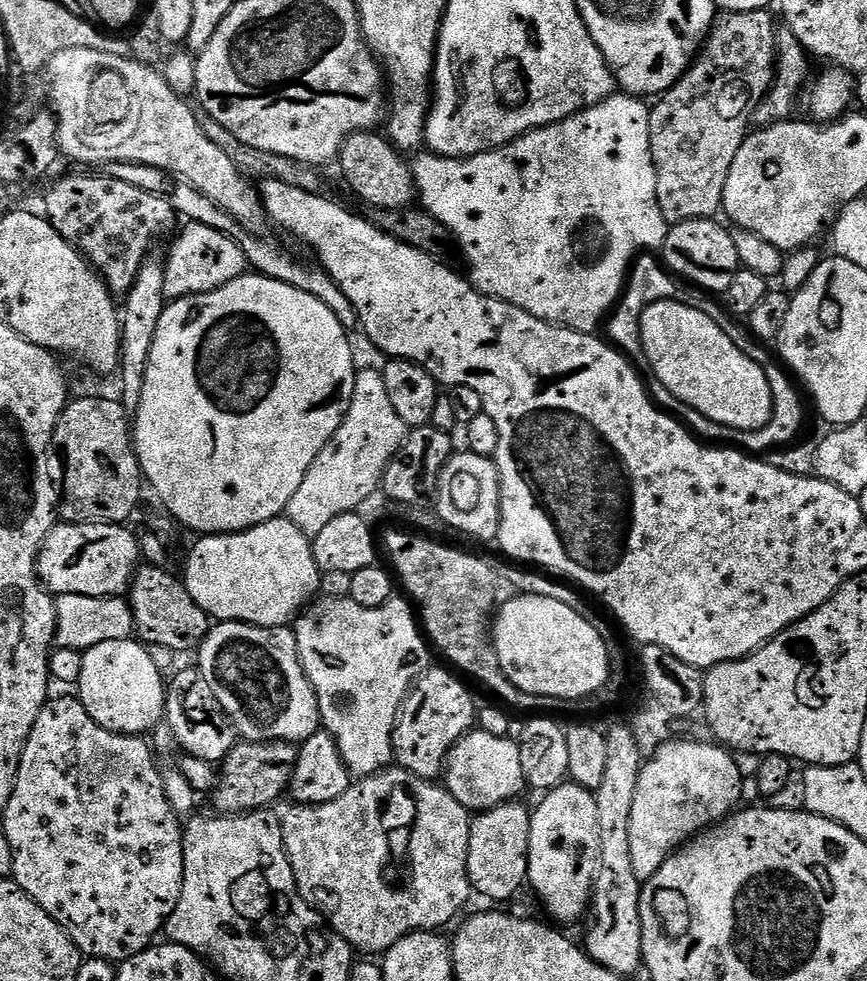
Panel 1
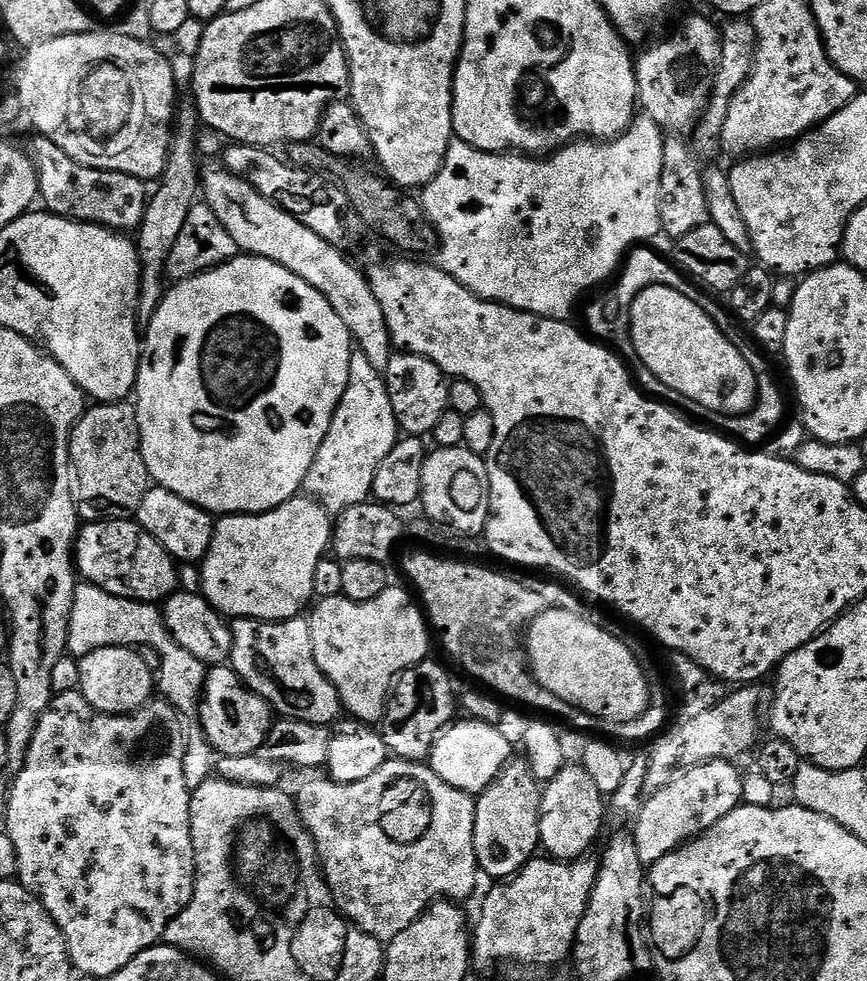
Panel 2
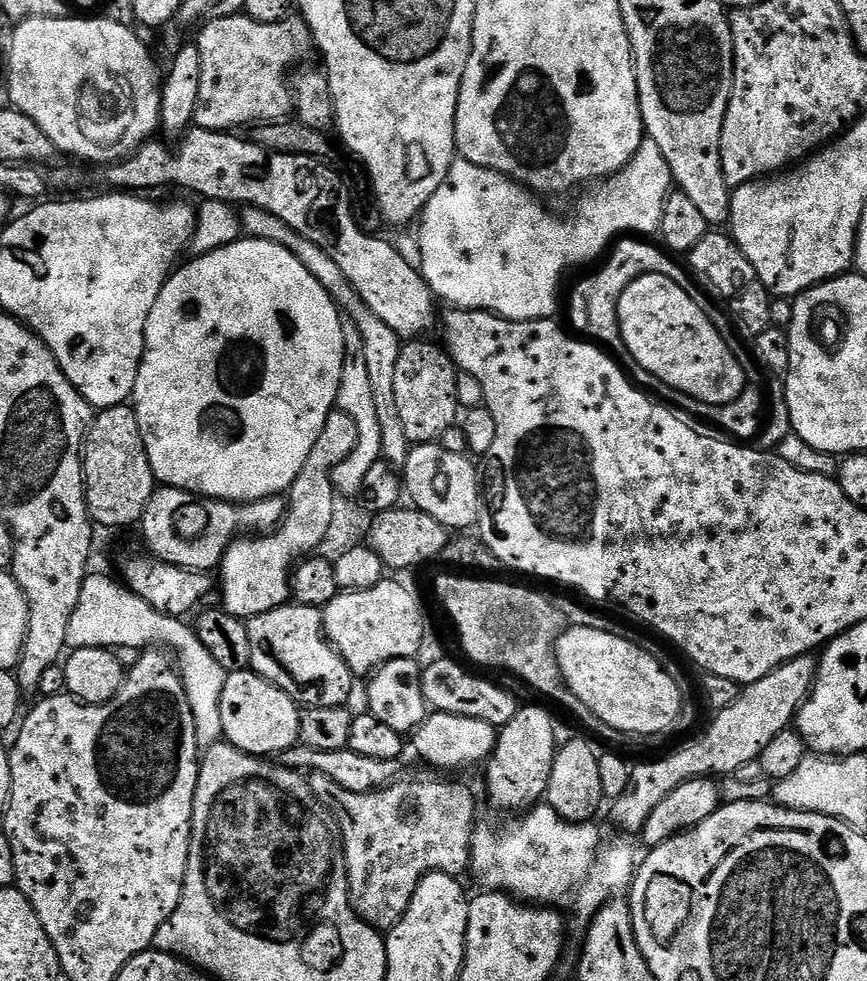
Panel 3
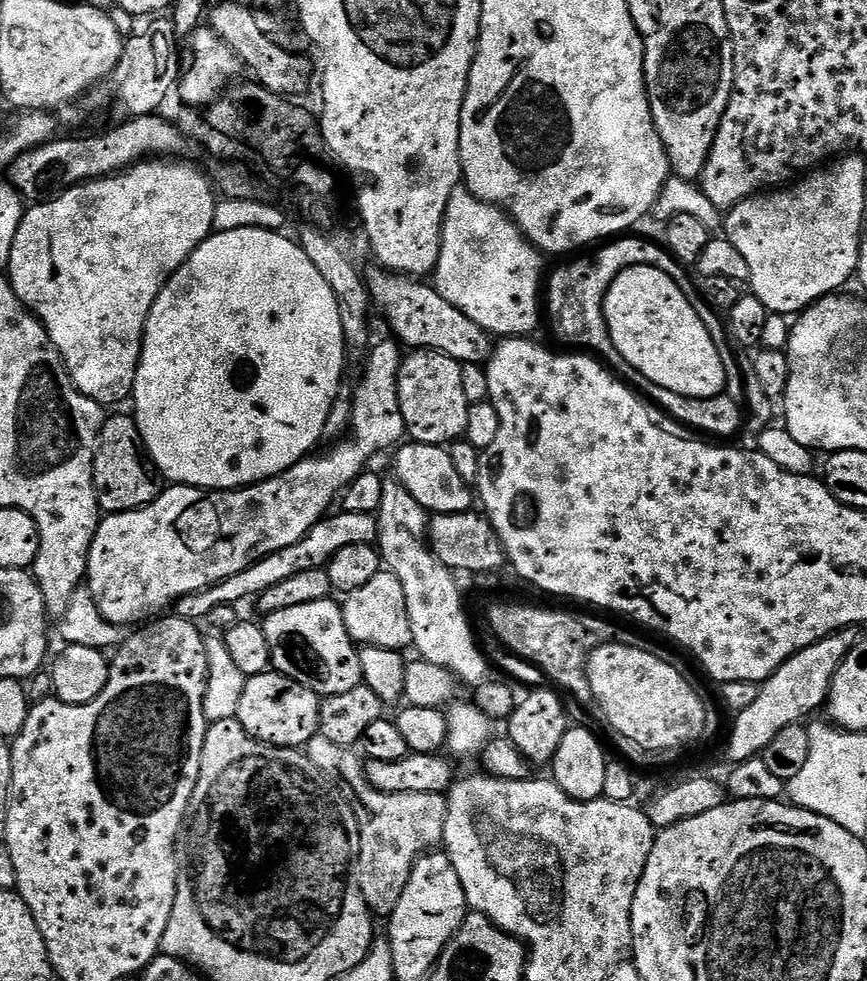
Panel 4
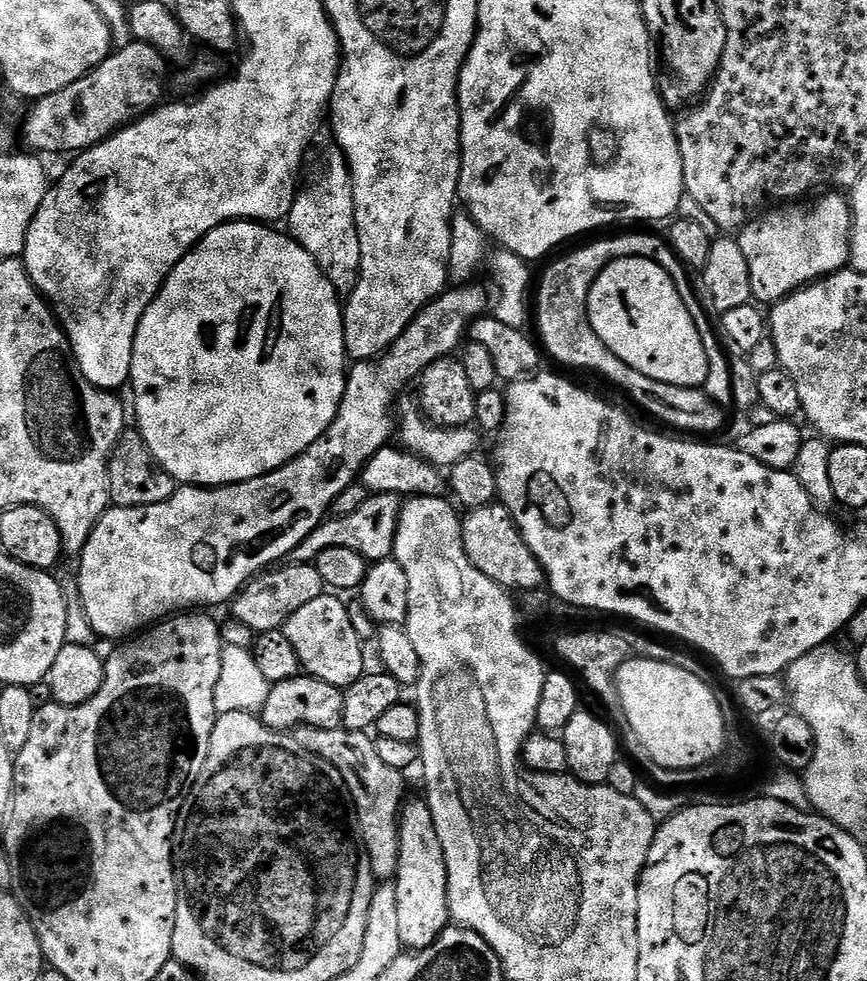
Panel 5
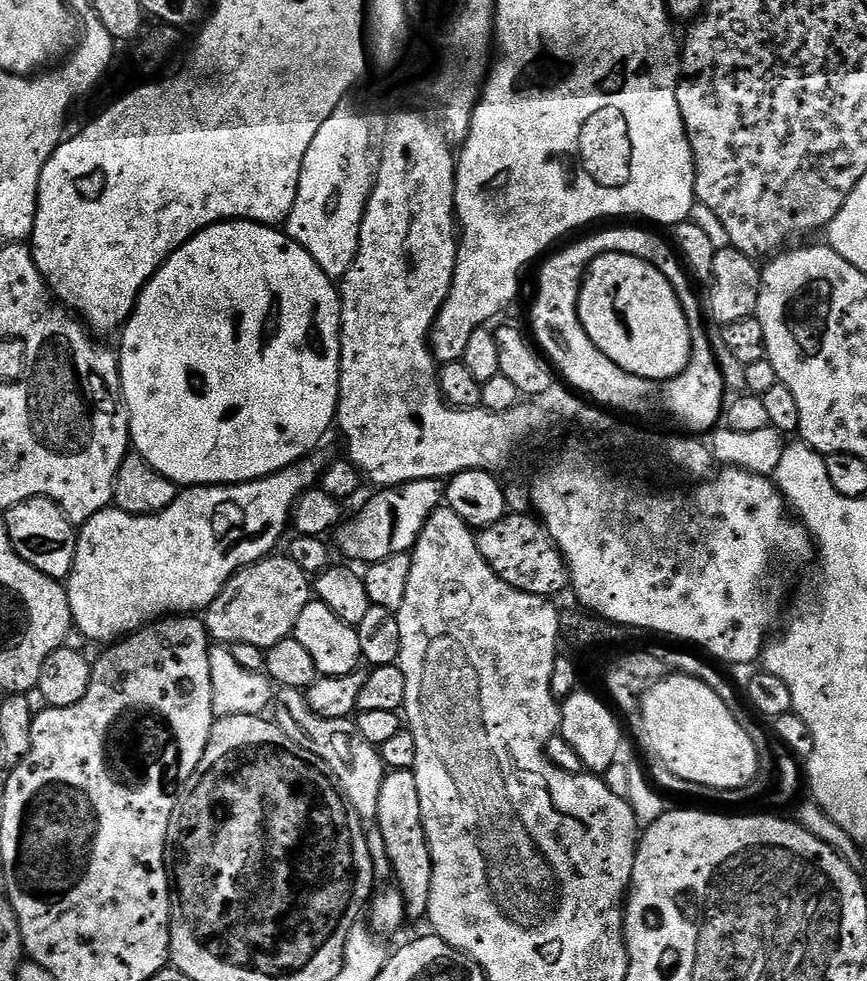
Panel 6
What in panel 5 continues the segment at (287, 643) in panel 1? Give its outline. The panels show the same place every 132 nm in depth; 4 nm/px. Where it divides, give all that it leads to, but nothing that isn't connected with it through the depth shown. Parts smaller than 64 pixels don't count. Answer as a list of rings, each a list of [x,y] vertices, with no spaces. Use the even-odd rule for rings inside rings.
[[[325,594],[314,598],[314,602],[306,602],[302,610],[284,623],[282,631],[290,640],[301,669],[307,675],[343,690],[358,682],[358,678],[365,675],[366,667],[364,648],[360,645],[363,644],[362,638],[354,630],[354,622],[350,622],[349,605],[344,605],[339,599],[343,600],[339,595]]]

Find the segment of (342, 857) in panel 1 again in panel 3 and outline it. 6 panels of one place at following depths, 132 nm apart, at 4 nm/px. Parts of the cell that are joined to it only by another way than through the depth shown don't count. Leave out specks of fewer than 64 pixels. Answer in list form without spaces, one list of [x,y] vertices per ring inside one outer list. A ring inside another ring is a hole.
[[[317,775],[314,780],[314,791],[321,801],[330,805],[338,821],[340,839],[344,842],[348,896],[352,899],[352,908],[360,919],[377,930],[393,928],[404,917],[410,906],[410,898],[414,898],[418,882],[427,872],[445,872],[459,877],[460,871],[463,868],[465,871],[469,867],[472,855],[472,830],[477,823],[476,800],[464,784],[439,784],[436,780],[417,779],[415,782],[390,784],[378,792],[350,794],[350,790],[342,790],[342,786],[330,782],[330,778]],[[408,790],[418,790],[418,804],[414,806],[418,818],[412,822],[406,820],[404,824],[400,820],[400,806],[396,802],[396,796]]]

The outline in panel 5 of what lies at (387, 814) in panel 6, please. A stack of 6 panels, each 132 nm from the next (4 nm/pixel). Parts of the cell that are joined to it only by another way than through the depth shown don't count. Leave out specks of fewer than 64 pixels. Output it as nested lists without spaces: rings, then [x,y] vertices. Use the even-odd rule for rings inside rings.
[[[427,799],[411,800],[400,809],[400,845],[394,883],[398,894],[398,938],[402,938],[402,949],[421,952],[449,927],[448,871]]]

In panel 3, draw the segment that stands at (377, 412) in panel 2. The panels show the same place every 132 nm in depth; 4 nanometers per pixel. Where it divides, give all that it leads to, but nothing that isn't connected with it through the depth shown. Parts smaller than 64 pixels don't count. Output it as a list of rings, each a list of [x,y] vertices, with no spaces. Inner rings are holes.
[[[348,322],[344,325],[344,365],[336,403],[341,411],[354,420],[358,440],[354,450],[338,466],[334,466],[331,477],[335,491],[349,498],[359,497],[362,481],[370,471],[370,466],[382,460],[382,430],[378,427],[378,414],[374,410],[374,397],[370,393],[370,377],[366,371],[366,358],[362,354],[362,334],[356,324]]]

